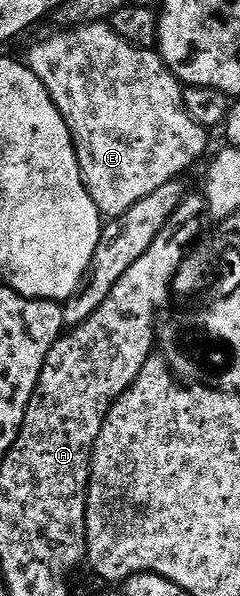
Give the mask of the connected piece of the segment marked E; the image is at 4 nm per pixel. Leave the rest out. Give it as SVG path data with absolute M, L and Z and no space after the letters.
M101 22L92 26L63 28L55 33L59 34L49 35L44 42L37 43L28 52L27 58L25 57L26 65L31 67L34 74L41 80L41 84L45 84L53 104L59 109L65 124L69 128L71 139L75 145L75 155L81 168L83 183L87 185L87 191L93 200L93 204L97 204L100 215L104 219L119 218L123 213L129 211L133 204L137 204L139 200L144 200L150 193L157 191L157 188L161 188L163 184L169 184L170 181L186 175L186 170L206 152L208 131L201 124L197 124L197 120L193 120L193 116L189 116L189 112L183 103L184 87L179 79L175 77L175 73L163 62L161 55L155 50L142 50L125 40L121 40L121 36L117 36L117 32L113 32L110 25Z

